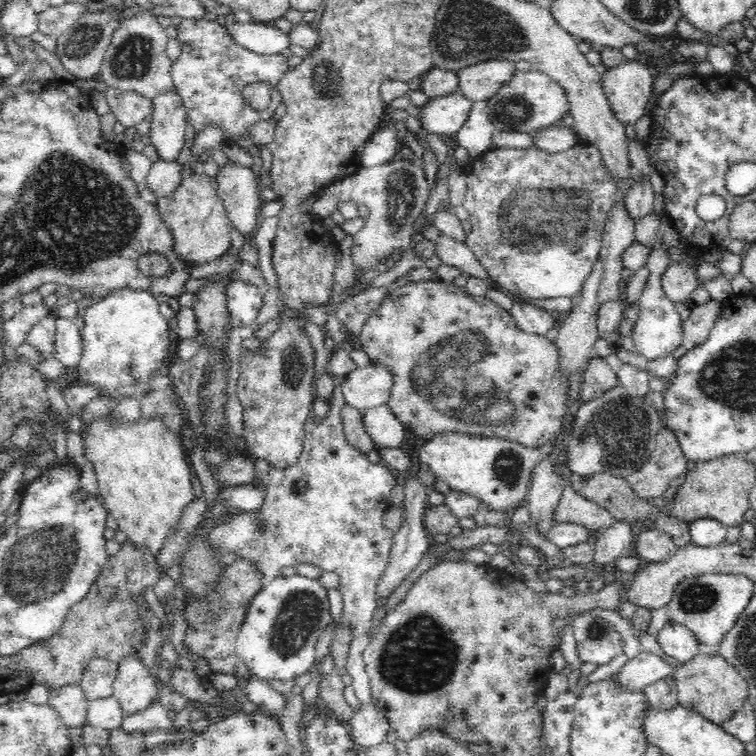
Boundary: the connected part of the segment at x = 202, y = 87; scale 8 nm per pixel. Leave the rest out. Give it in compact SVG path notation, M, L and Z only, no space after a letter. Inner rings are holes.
M203 18L184 19L178 31L181 55L173 63L171 75L196 132L205 124L218 123L234 135L230 143L247 148L250 144L241 140L245 128L253 122L270 118L282 100L280 82L288 72L288 53L263 55L242 48L228 36L225 26ZM254 82L270 86L270 101L264 110L256 110L244 102L244 88Z

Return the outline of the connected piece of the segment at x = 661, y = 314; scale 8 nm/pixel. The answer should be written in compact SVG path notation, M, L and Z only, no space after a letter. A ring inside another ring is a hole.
M660 247L652 252L645 267L645 270L650 272L650 278L643 288L640 298L638 298L639 316L633 326L631 336L634 344L633 353L648 361L673 355L674 350L680 348L682 336L684 336L680 314L674 309L673 300L666 295L661 285L661 274L671 262L672 250Z

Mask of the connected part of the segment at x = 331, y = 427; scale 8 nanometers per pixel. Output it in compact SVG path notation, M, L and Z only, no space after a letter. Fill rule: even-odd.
M337 386L335 398L328 400L330 410L321 424L314 423L310 418L305 425L305 440L299 459L292 466L279 467L268 459L254 458L258 467L258 478L267 488L266 505L258 513L240 512L234 514L230 522L218 526L210 538L218 542L222 548L240 554L240 557L254 559L264 571L267 580L279 576L284 566L296 566L301 562L313 563L323 571L336 572L340 576L339 591L343 596L343 609L340 614L340 625L351 632L351 646L347 672L354 675L352 684L355 694L365 706L373 705L372 685L368 671L365 669L364 651L376 638L374 628L374 612L376 612L376 579L384 572L388 564L395 532L384 528L383 516L390 505L390 494L400 480L399 473L381 461L370 462L364 453L354 447L345 432L341 416L343 404L346 402L343 390ZM264 517L270 525L270 530L259 534L257 520Z

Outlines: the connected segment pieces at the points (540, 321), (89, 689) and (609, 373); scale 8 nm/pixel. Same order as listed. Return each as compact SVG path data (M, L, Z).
M515 299L510 310L517 327L527 333L546 335L550 328L558 326L559 319L530 302Z
M102 658L94 660L88 665L81 689L91 701L110 698L114 694L114 682L120 672L119 662L110 662Z
M604 358L588 360L590 363L583 376L585 383L580 392L582 402L599 400L610 390L621 385L616 370Z

